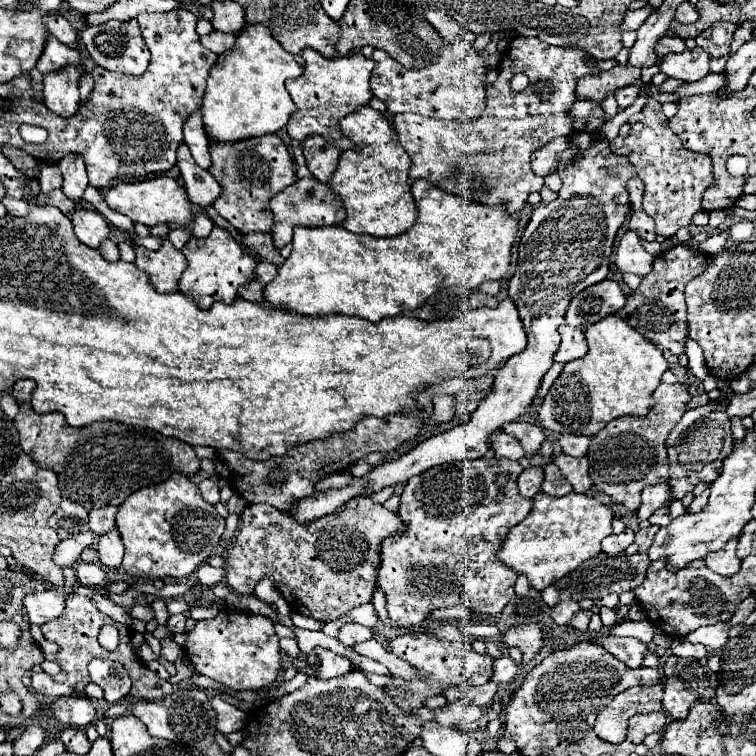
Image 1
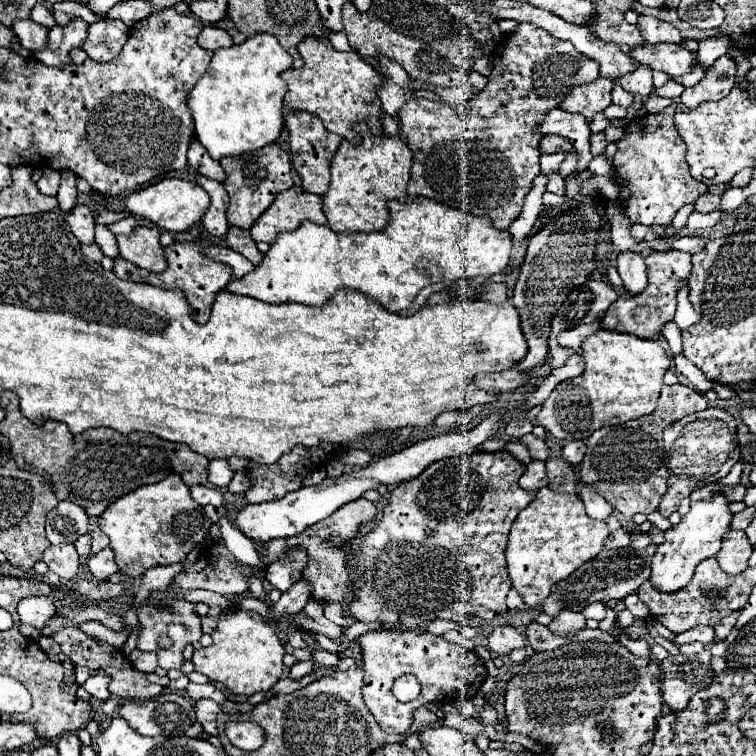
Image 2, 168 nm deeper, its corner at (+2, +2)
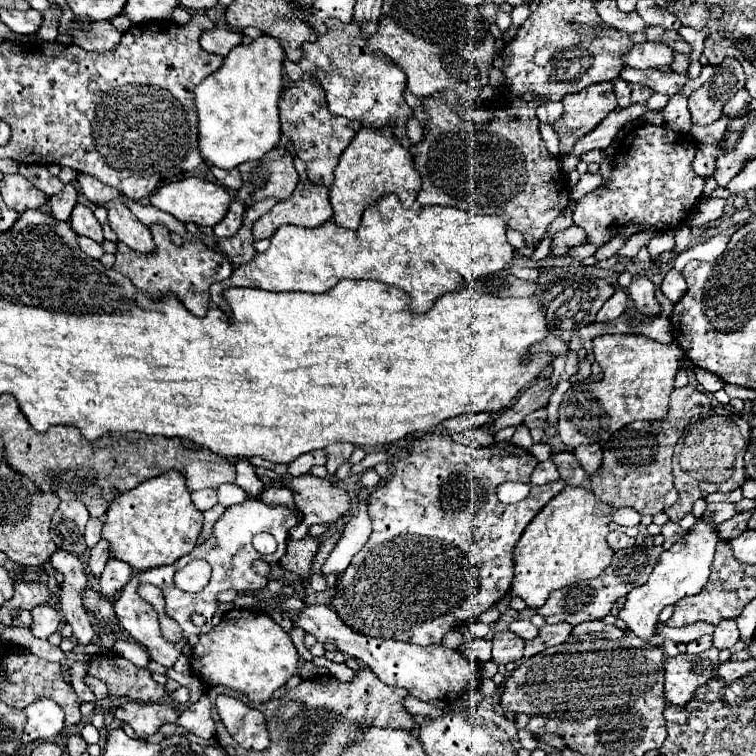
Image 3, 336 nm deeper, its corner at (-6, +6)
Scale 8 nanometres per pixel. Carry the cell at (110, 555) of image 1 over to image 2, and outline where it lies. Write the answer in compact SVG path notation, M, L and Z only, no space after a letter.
M106 547L100 553L92 555L88 559L88 569L92 571L92 575L96 579L108 579L110 575L114 575L118 571L118 567L114 563L114 549L112 547Z

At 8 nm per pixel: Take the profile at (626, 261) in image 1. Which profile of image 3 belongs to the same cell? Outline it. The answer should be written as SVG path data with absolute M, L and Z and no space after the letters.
M636 275L630 283L630 297L636 305L636 309L646 315L646 317L656 317L662 313L660 303L654 297L654 283L650 283L648 277L644 275Z

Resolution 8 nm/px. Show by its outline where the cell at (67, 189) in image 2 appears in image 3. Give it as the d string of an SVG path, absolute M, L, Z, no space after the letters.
M68 183L68 185L64 185L64 189L60 193L56 193L54 197L48 199L46 209L54 219L68 221L74 205L76 205L76 187L74 187L74 183Z

